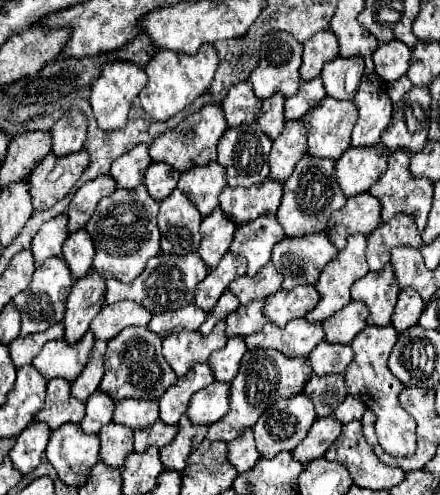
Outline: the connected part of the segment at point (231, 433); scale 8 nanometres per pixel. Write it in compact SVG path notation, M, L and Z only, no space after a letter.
M253 349L243 355L241 369L231 381L231 411L227 417L215 421L215 425L209 427L207 439L211 441L233 441L243 433L245 429L253 427L261 413L275 401L293 397L303 391L305 383L311 379L311 367L307 365L307 355L305 357L287 357L279 353L277 349Z

